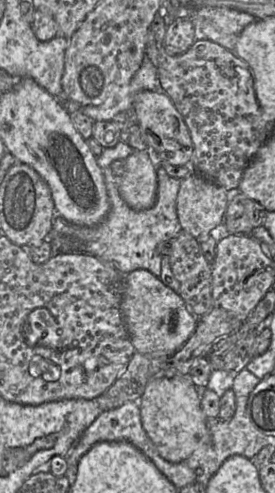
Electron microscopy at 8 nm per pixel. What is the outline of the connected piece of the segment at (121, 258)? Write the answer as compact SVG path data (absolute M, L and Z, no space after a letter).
M119 141L112 148L104 148L101 155L97 158L97 164L102 169L104 175L110 201L109 212L103 221L96 226L85 227L70 223L61 216L56 215L52 233L66 235L82 242L83 252L111 265L124 276L134 270L147 270L159 278L162 257L157 252L157 246L160 242L174 239L182 231L176 207L176 199L182 180L170 177L159 166L156 169L158 186L155 205L146 210L131 208L120 196L120 178L113 174L110 165L114 160L125 160L133 152L135 152L133 148Z

